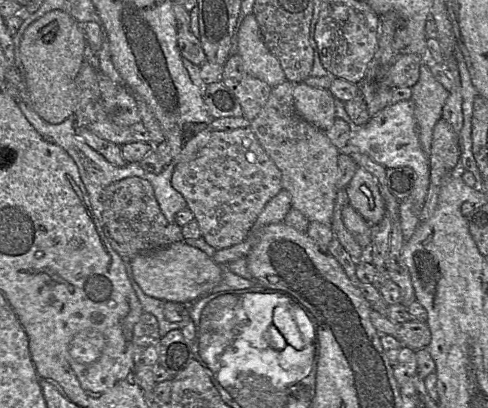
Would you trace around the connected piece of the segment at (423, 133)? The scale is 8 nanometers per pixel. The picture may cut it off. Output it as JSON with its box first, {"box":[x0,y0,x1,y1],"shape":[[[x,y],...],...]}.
{"box":[410,63,449,157],"shape":[[[423,63],[420,66],[419,79],[411,89],[410,100],[414,106],[418,137],[422,150],[428,157],[433,129],[442,117],[442,109],[449,96],[449,91],[435,79],[430,69]]]}

